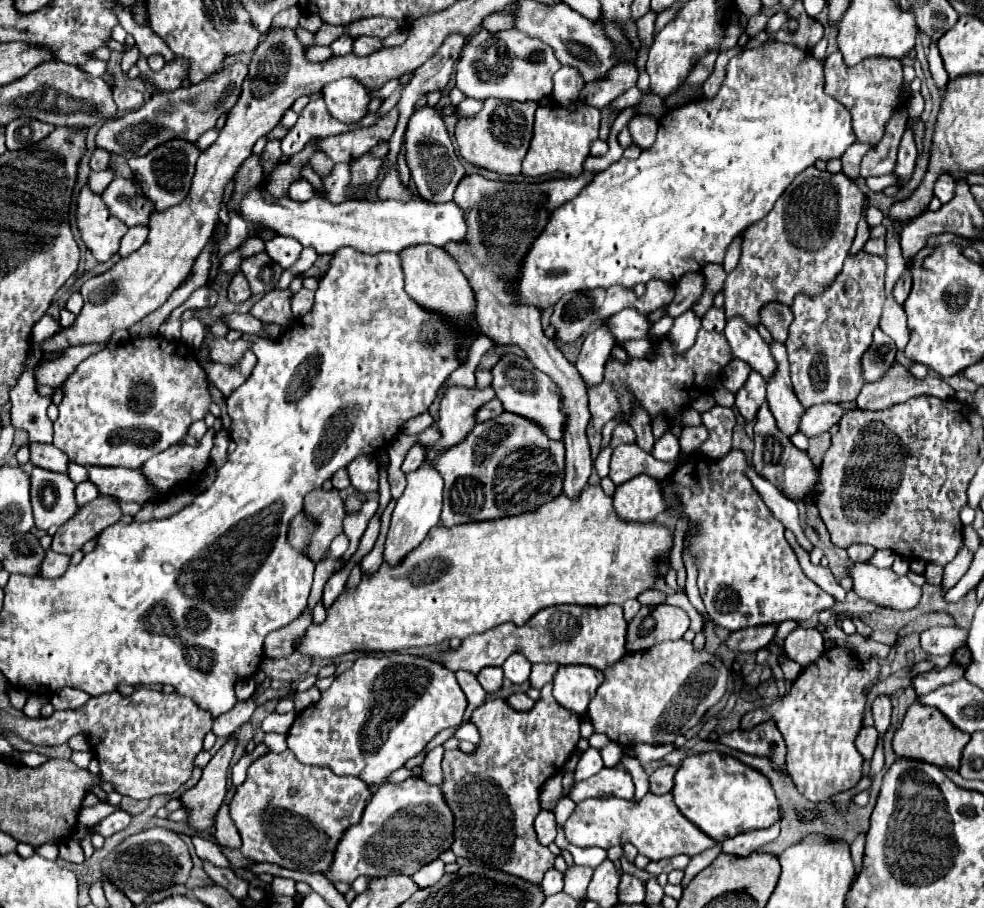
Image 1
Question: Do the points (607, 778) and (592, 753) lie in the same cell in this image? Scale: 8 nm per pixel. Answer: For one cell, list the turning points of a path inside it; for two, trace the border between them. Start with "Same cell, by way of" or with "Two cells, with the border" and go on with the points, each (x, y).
Two cells, with the border (574, 783), (590, 778), (591, 776), (593, 776), (593, 774), (599, 772), (600, 769), (603, 769), (606, 765)

